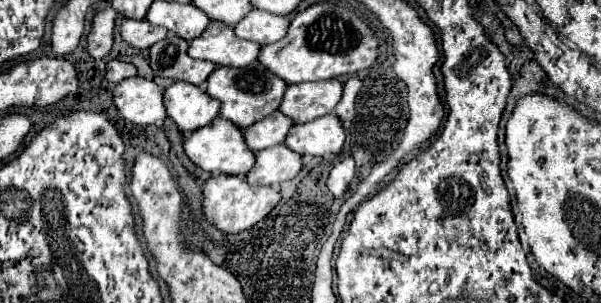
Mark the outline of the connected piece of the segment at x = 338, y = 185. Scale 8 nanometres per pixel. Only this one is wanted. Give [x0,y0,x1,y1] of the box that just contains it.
[326,158,356,198]

